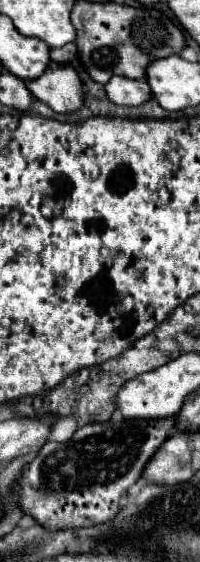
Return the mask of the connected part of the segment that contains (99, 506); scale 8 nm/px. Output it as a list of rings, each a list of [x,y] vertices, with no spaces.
[[[174,416],[156,420],[110,420],[86,424],[66,442],[46,442],[22,474],[22,490],[18,490],[18,496],[24,512],[52,530],[64,526],[96,526],[112,520],[120,510],[122,496],[140,480],[144,466],[174,426]]]

